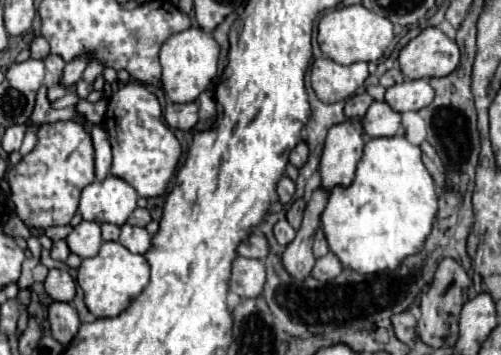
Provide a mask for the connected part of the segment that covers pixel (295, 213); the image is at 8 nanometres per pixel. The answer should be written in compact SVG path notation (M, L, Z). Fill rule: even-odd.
M299 198L299 200L295 200L295 202L291 204L291 208L287 210L287 222L289 222L295 230L301 226L301 218L303 218L305 206L307 206L307 200Z

